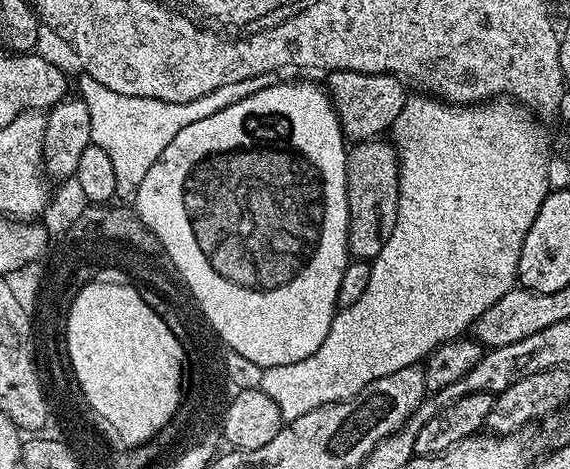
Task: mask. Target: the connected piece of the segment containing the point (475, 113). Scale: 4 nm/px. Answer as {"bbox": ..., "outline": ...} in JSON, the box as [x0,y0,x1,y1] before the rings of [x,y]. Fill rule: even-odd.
{"bbox":[260,93,552,420],"outline":[[[426,93],[414,94],[407,98],[404,109],[400,109],[400,117],[396,117],[388,132],[389,138],[400,152],[398,161],[400,197],[392,237],[388,237],[388,245],[384,245],[384,249],[380,249],[378,256],[370,263],[368,289],[364,289],[356,305],[341,308],[335,314],[328,329],[328,337],[324,337],[324,345],[320,345],[316,353],[304,357],[304,361],[292,361],[292,365],[276,365],[263,370],[260,390],[268,397],[272,397],[272,401],[276,401],[276,409],[280,409],[283,420],[304,417],[304,413],[312,413],[312,409],[344,401],[360,393],[364,385],[372,385],[372,381],[388,377],[388,373],[396,373],[396,369],[421,364],[441,343],[447,343],[448,340],[457,339],[463,333],[469,332],[480,317],[480,313],[484,313],[484,309],[492,309],[492,305],[496,305],[496,301],[500,301],[504,293],[514,290],[518,283],[520,249],[524,249],[524,237],[528,237],[528,229],[532,229],[532,221],[536,221],[540,205],[544,205],[546,196],[552,190],[550,171],[546,168],[546,141],[542,137],[541,129],[534,124],[535,116],[521,103],[509,97],[495,97],[481,105],[451,105]]]}

